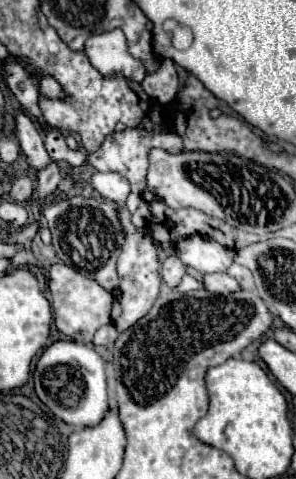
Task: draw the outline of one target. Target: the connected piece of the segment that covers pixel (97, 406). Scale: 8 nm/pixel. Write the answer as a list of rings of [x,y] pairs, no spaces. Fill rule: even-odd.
[[[57,340],[47,346],[35,364],[33,386],[39,400],[71,426],[95,426],[109,408],[103,358],[81,342]]]

